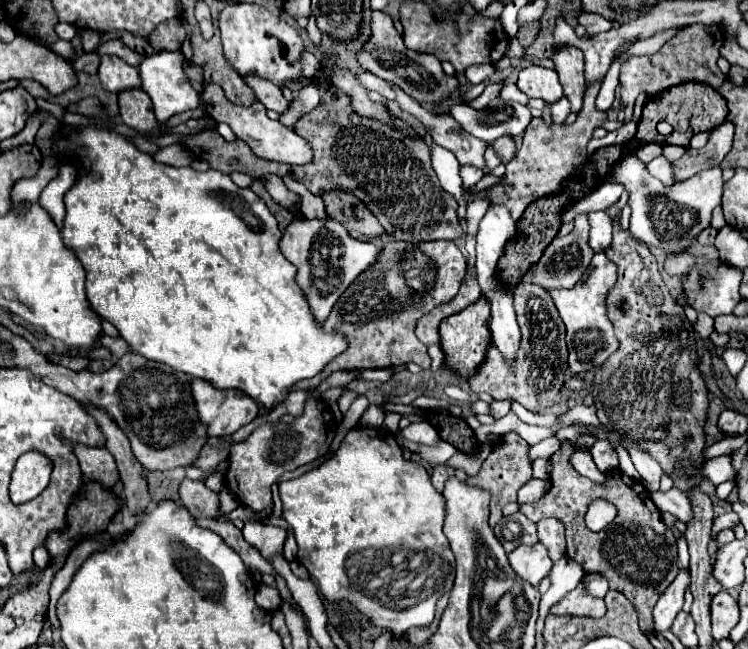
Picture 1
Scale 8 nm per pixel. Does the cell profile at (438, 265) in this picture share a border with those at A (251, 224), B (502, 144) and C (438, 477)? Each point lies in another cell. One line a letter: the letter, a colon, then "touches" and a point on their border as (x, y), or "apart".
A: touches (333, 359)
B: apart
C: apart

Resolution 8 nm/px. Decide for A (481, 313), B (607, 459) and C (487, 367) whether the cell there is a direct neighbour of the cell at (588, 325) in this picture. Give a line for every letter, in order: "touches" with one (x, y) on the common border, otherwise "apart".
A: apart
B: apart
C: touches (564, 325)

